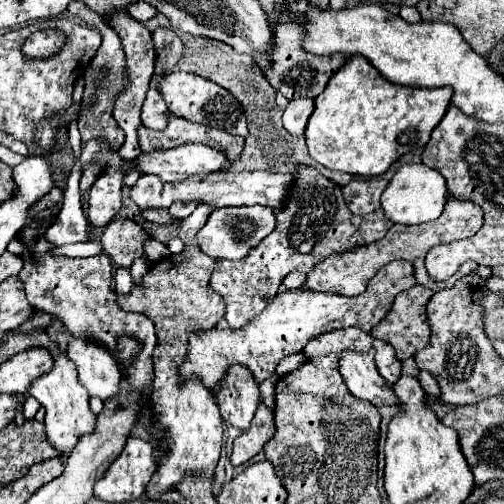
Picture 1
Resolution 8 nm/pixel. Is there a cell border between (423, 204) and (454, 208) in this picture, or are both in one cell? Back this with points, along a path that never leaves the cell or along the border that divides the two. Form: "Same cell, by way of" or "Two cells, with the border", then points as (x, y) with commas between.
Two cells, with the border (394, 224), (419, 226), (421, 223), (428, 223), (438, 219), (444, 211), (448, 194)

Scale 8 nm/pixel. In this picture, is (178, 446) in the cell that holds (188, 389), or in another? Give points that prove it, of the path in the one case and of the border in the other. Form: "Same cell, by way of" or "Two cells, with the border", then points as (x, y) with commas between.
Same cell, by way of (183, 414)

